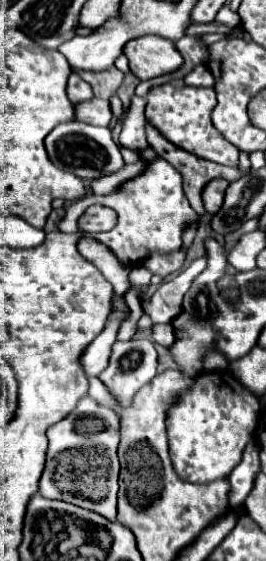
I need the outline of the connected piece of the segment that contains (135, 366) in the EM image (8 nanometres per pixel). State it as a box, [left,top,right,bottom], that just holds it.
[99,338,157,406]

